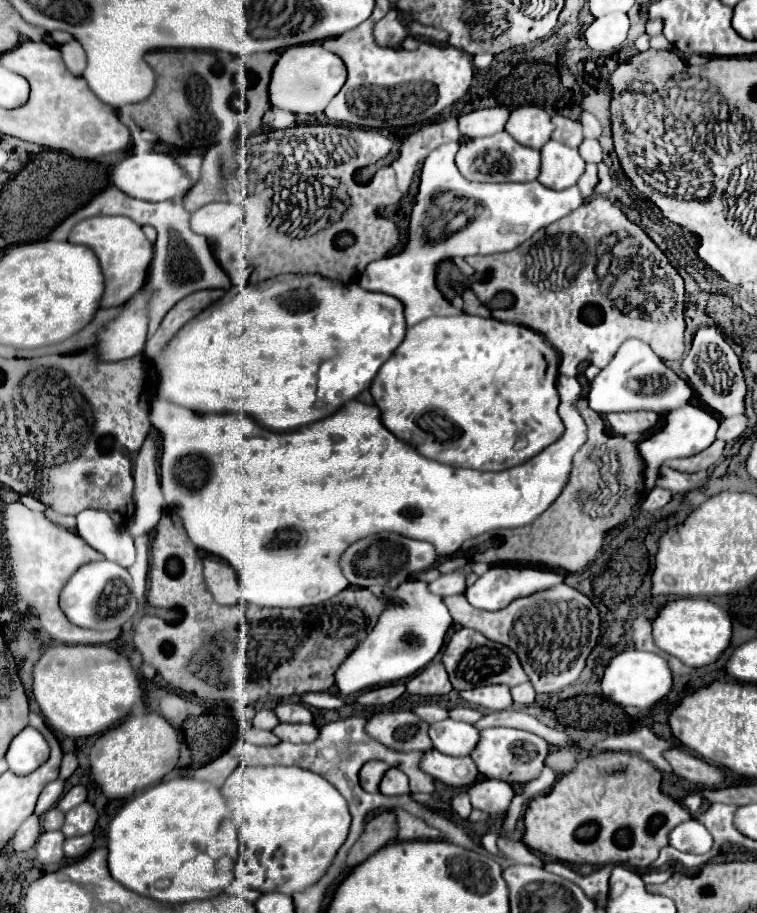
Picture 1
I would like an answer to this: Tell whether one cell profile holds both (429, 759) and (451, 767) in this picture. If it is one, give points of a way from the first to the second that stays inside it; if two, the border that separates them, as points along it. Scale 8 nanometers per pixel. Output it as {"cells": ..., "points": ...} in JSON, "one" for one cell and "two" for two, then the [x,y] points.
{"cells":"one","points":[[440,762]]}

